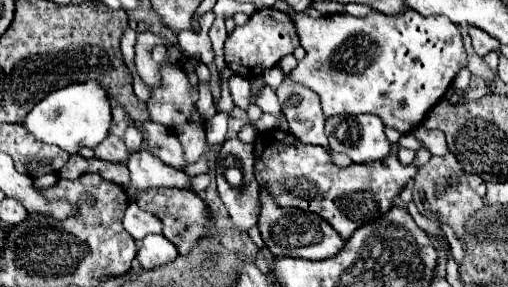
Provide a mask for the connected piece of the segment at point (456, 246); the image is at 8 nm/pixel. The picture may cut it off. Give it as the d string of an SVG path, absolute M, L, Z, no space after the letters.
M440 223L440 228L442 229L442 231L444 232L449 241L452 254L455 260L457 261L458 264L460 264L464 259L464 250L461 242L458 240L454 231L449 225Z

